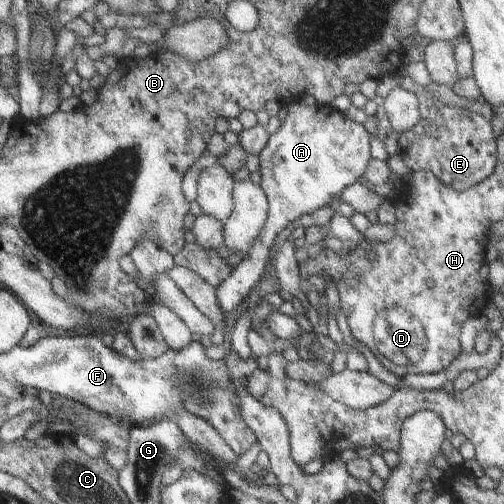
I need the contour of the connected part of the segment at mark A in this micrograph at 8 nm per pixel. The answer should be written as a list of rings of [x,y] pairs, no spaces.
[[[293,100],[285,102],[283,108],[287,113],[281,126],[269,135],[265,146],[256,154],[260,186],[267,200],[265,222],[251,242],[247,256],[215,287],[215,300],[224,319],[259,282],[273,238],[286,231],[293,220],[327,206],[346,186],[362,181],[361,174],[371,158],[370,134],[362,124],[351,122],[330,105],[308,106]]]

